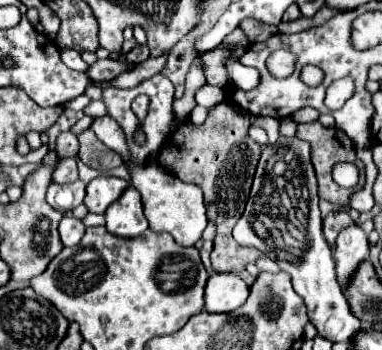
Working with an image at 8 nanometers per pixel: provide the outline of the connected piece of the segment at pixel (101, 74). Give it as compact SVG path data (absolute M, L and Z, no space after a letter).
M116 56L114 58L106 58L106 60L98 60L96 64L90 66L88 70L88 76L92 78L92 82L108 82L108 80L114 80L116 76L120 76L122 72L134 68L134 64L126 64L126 62L120 62Z

